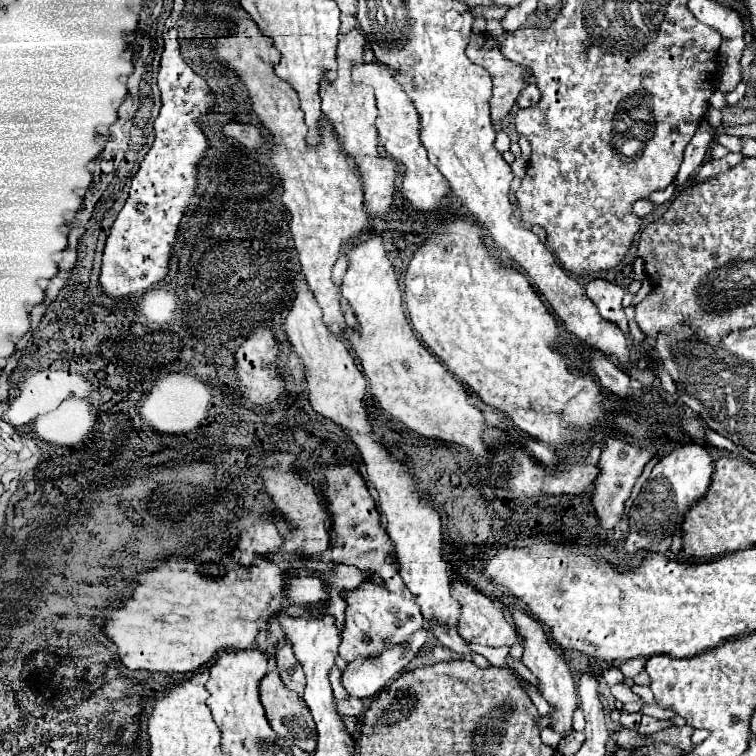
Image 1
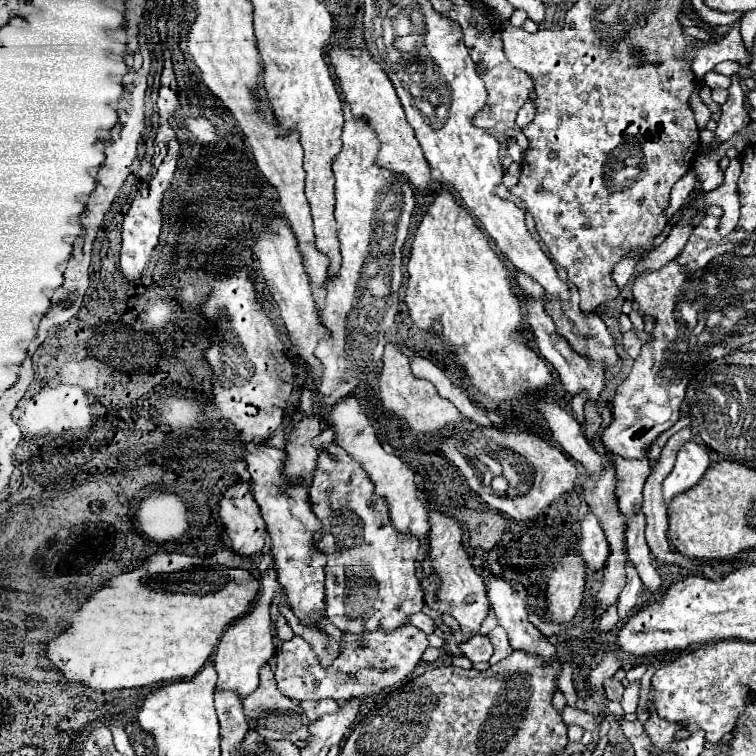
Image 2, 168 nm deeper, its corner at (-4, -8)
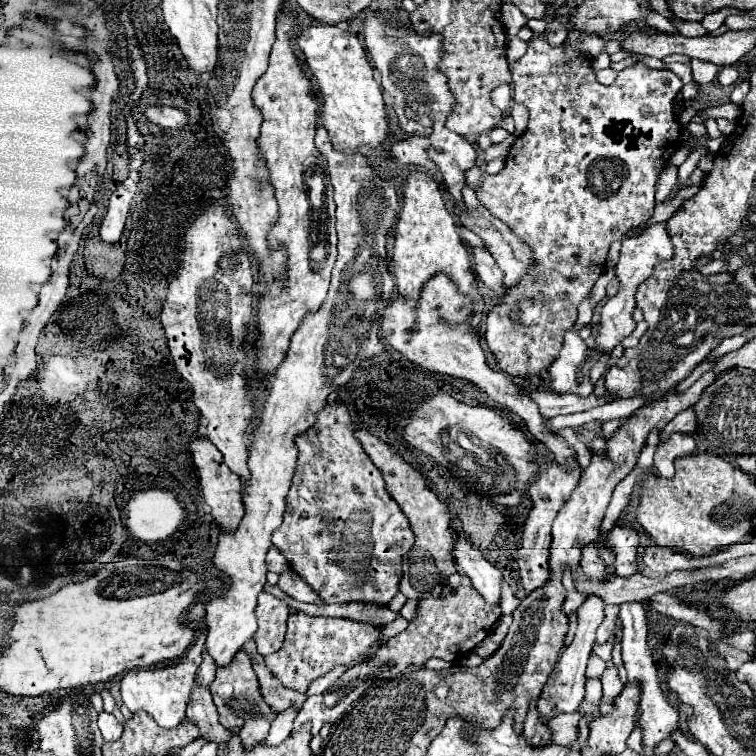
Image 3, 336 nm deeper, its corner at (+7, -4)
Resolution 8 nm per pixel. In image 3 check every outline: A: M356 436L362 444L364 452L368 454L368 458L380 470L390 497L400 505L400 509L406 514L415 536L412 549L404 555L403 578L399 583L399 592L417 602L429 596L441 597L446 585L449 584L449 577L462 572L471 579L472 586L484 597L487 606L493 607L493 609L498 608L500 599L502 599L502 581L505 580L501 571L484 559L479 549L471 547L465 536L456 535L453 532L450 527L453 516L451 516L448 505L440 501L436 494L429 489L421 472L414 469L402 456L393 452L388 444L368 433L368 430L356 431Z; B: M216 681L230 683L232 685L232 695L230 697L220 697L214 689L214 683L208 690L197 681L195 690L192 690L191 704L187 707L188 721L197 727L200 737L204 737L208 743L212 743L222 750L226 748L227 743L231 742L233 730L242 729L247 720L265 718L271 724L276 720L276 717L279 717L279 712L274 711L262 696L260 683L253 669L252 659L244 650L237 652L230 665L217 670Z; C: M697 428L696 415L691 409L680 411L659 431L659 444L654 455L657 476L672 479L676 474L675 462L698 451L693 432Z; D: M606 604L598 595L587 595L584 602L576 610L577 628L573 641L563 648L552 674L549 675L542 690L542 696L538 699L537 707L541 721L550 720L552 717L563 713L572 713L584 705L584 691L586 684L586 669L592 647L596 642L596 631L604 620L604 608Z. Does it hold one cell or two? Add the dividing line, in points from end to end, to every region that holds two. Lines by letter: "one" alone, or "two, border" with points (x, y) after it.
A: two, border (456, 535), (454, 537), (452, 554), (458, 571)
B: two, border (209, 689), (218, 711), (219, 720), (232, 730)
C: two, border (692, 434), (676, 431), (660, 442)
D: one

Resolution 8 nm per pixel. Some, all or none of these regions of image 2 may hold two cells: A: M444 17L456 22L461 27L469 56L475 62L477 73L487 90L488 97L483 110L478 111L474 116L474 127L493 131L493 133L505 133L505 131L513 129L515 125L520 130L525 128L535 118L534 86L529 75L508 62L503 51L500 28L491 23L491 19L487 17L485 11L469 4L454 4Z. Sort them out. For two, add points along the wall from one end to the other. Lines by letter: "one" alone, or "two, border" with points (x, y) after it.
A: two, border (532, 99), (528, 99), (518, 109), (515, 115), (515, 124)

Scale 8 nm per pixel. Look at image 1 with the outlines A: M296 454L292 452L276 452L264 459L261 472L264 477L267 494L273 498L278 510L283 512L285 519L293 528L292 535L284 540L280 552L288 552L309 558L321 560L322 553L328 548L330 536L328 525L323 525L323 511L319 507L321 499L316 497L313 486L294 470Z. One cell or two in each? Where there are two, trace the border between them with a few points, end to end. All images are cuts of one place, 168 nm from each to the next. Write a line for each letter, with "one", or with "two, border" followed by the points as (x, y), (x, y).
A: one

